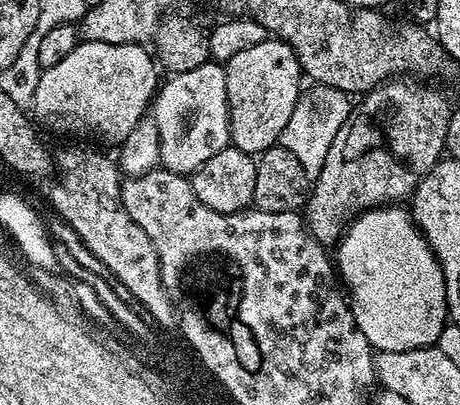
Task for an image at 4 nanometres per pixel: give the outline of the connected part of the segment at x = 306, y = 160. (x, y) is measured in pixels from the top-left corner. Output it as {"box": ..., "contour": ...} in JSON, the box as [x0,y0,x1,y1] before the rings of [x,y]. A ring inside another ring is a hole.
{"box":[278,83,352,178],"contour":[[[313,83],[301,89],[292,116],[281,131],[278,139],[279,147],[295,154],[306,175],[316,178],[322,171],[324,160],[328,156],[328,150],[331,149],[336,134],[339,133],[340,126],[347,121],[351,107],[352,100],[349,93],[336,90],[335,87],[329,87],[327,84]]]}

